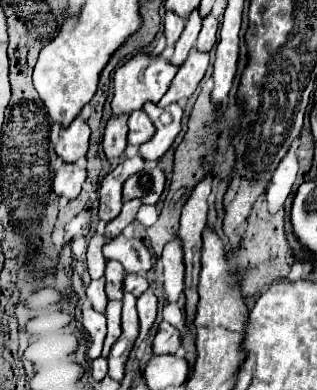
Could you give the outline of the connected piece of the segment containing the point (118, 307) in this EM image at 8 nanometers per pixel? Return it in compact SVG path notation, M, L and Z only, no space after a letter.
M110 300L108 302L108 308L106 308L106 318L108 318L108 334L106 334L106 340L104 340L104 350L102 350L102 356L106 358L112 344L118 340L120 336L120 312L122 312L122 302L118 300Z

